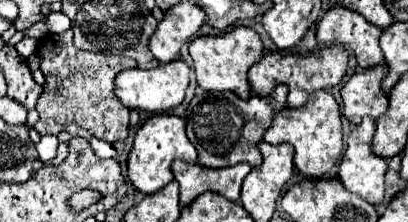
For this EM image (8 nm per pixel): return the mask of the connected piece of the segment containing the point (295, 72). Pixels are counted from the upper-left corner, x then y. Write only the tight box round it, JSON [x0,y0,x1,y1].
[248,45,348,107]

